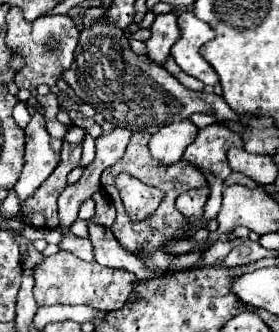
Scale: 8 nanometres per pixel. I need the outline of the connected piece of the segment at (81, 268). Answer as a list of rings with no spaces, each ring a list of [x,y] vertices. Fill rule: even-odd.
[[[65,250],[45,258],[39,266],[35,266],[35,286],[33,294],[39,306],[47,304],[87,304],[97,310],[119,310],[131,290],[133,274],[127,270],[105,268],[97,262],[85,262],[75,254]]]

